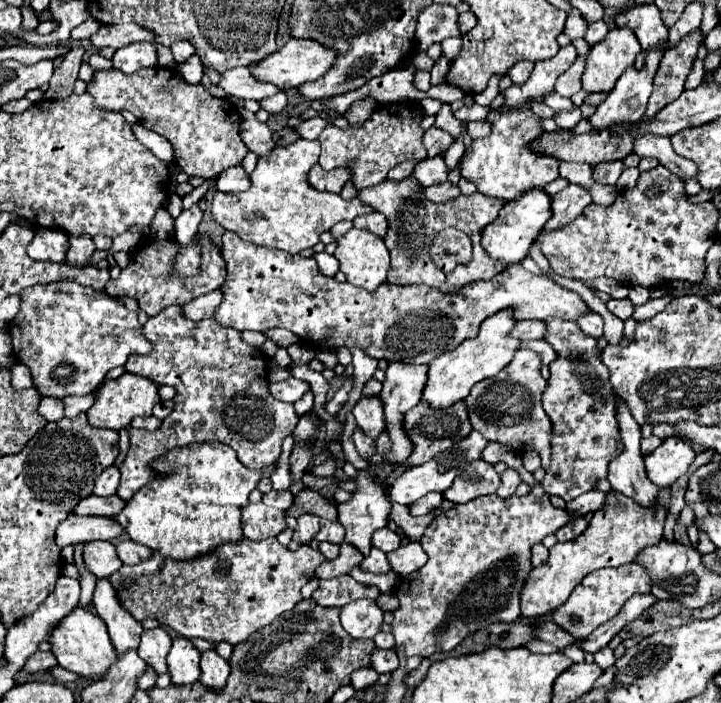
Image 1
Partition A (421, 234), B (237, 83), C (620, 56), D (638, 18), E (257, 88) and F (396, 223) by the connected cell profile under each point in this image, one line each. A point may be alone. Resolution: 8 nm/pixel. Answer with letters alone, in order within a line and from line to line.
A F
B E
C
D

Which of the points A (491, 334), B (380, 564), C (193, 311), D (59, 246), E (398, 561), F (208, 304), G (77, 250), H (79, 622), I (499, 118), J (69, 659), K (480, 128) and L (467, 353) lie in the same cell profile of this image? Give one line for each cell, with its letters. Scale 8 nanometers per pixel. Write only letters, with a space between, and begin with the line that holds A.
A L
B
C F
D
E
G
H J
I
K

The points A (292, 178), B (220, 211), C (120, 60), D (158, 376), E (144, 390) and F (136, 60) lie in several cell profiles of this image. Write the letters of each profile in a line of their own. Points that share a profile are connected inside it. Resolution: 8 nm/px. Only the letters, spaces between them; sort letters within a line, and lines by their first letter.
A B
C F
D
E

